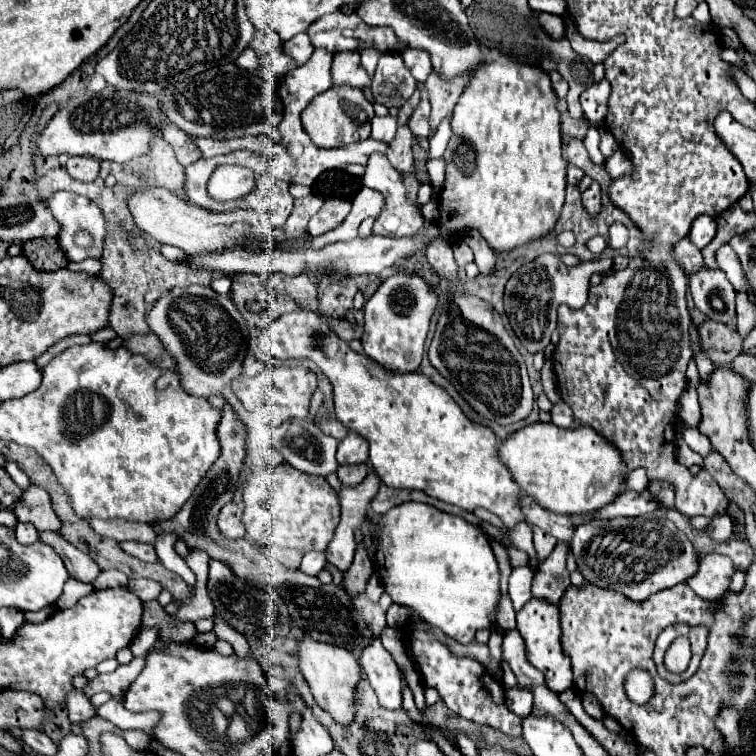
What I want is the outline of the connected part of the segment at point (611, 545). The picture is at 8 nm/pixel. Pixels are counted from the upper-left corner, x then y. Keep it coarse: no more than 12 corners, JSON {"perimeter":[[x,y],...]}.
{"perimeter":[[662,512],[584,522],[570,542],[594,586],[644,602],[698,572]]}

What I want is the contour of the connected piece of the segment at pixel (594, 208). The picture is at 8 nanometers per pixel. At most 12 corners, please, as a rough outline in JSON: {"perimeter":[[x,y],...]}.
{"perimeter":[[592,182],[582,194],[590,216],[600,212],[600,186]]}

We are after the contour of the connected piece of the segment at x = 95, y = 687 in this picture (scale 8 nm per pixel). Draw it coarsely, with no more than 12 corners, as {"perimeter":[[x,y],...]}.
{"perimeter":[[134,658],[110,674],[98,674],[84,686],[92,698],[96,692],[122,696],[142,672],[144,658]]}

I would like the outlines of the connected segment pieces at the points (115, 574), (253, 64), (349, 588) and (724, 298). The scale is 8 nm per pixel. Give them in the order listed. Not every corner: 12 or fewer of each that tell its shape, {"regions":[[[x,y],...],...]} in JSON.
{"regions":[[[104,570],[94,580],[96,590],[126,586],[126,574]],[[250,48],[238,56],[238,66],[254,72],[260,64]],[[364,542],[344,572],[344,590],[354,598],[364,592],[372,564]],[[720,268],[690,274],[696,308],[710,320],[736,320],[734,286]]]}

